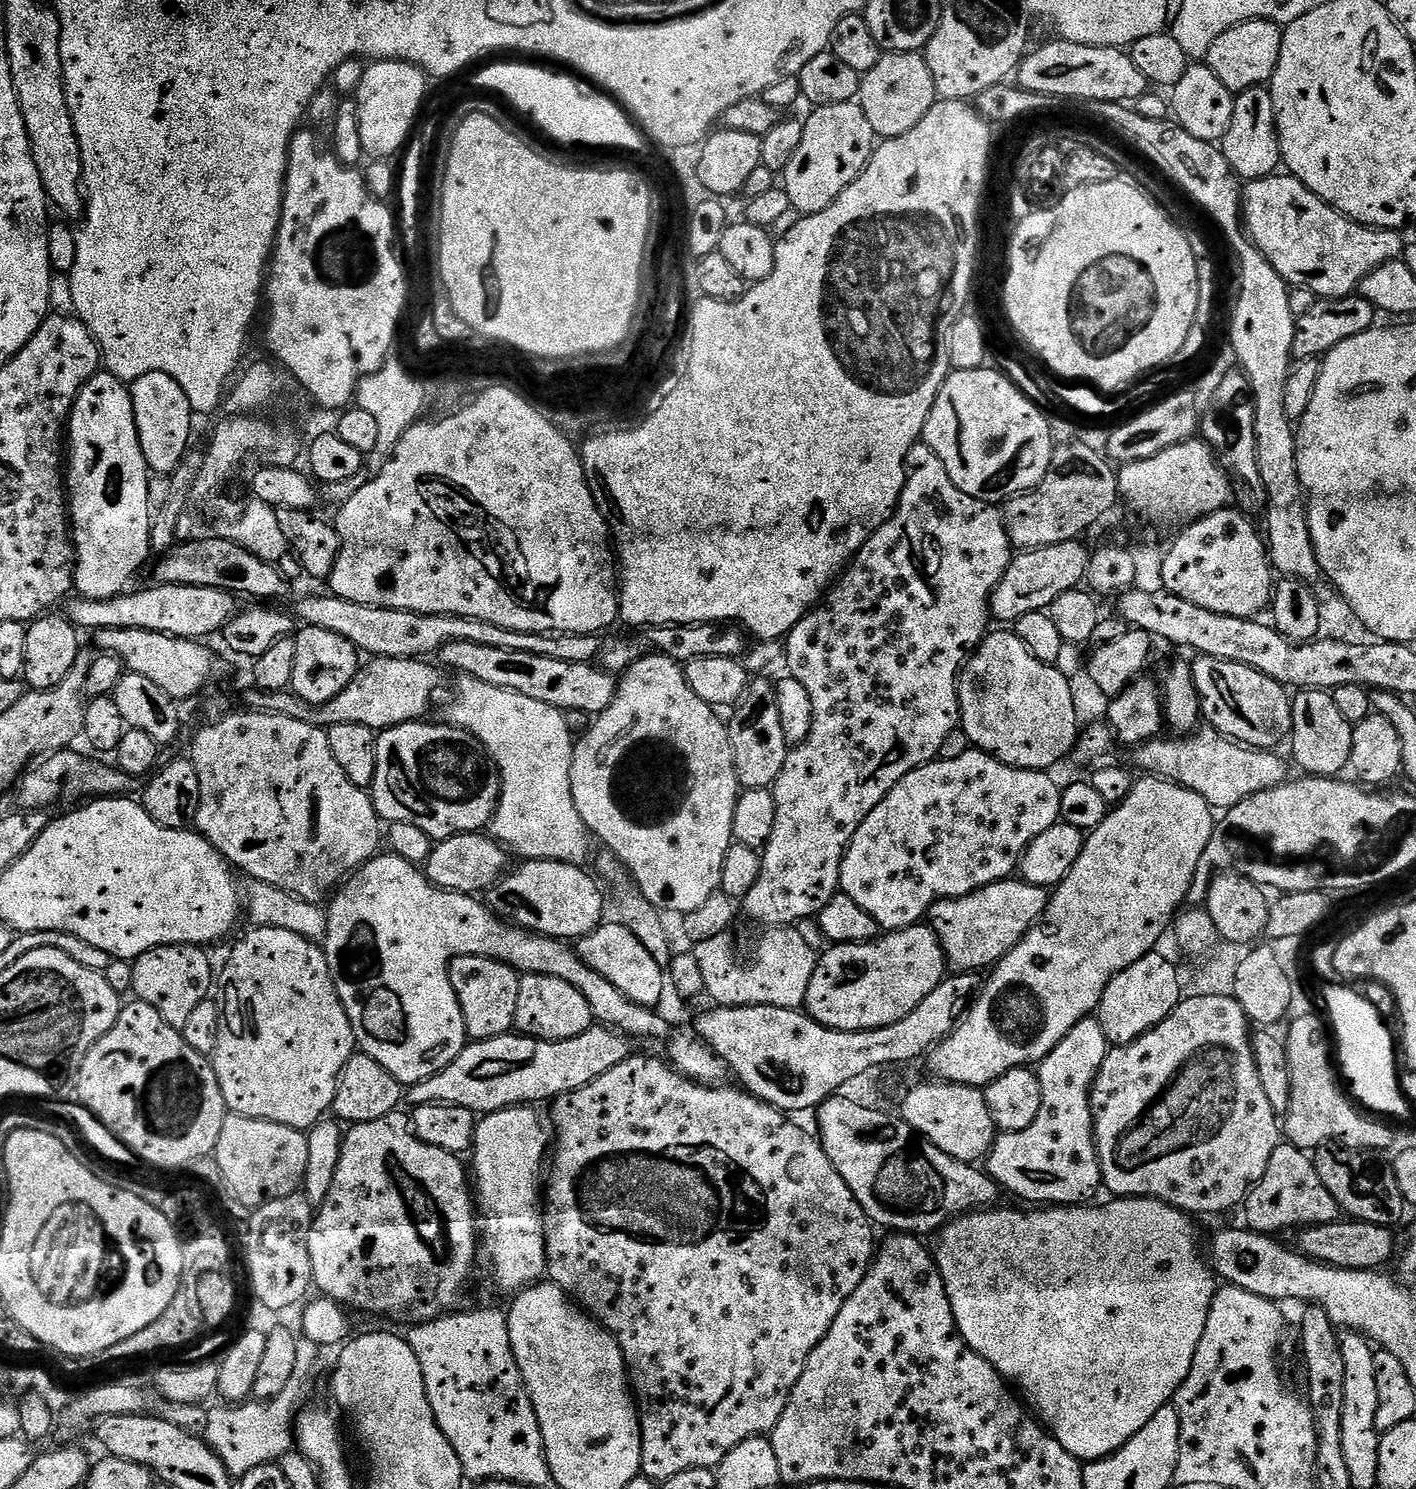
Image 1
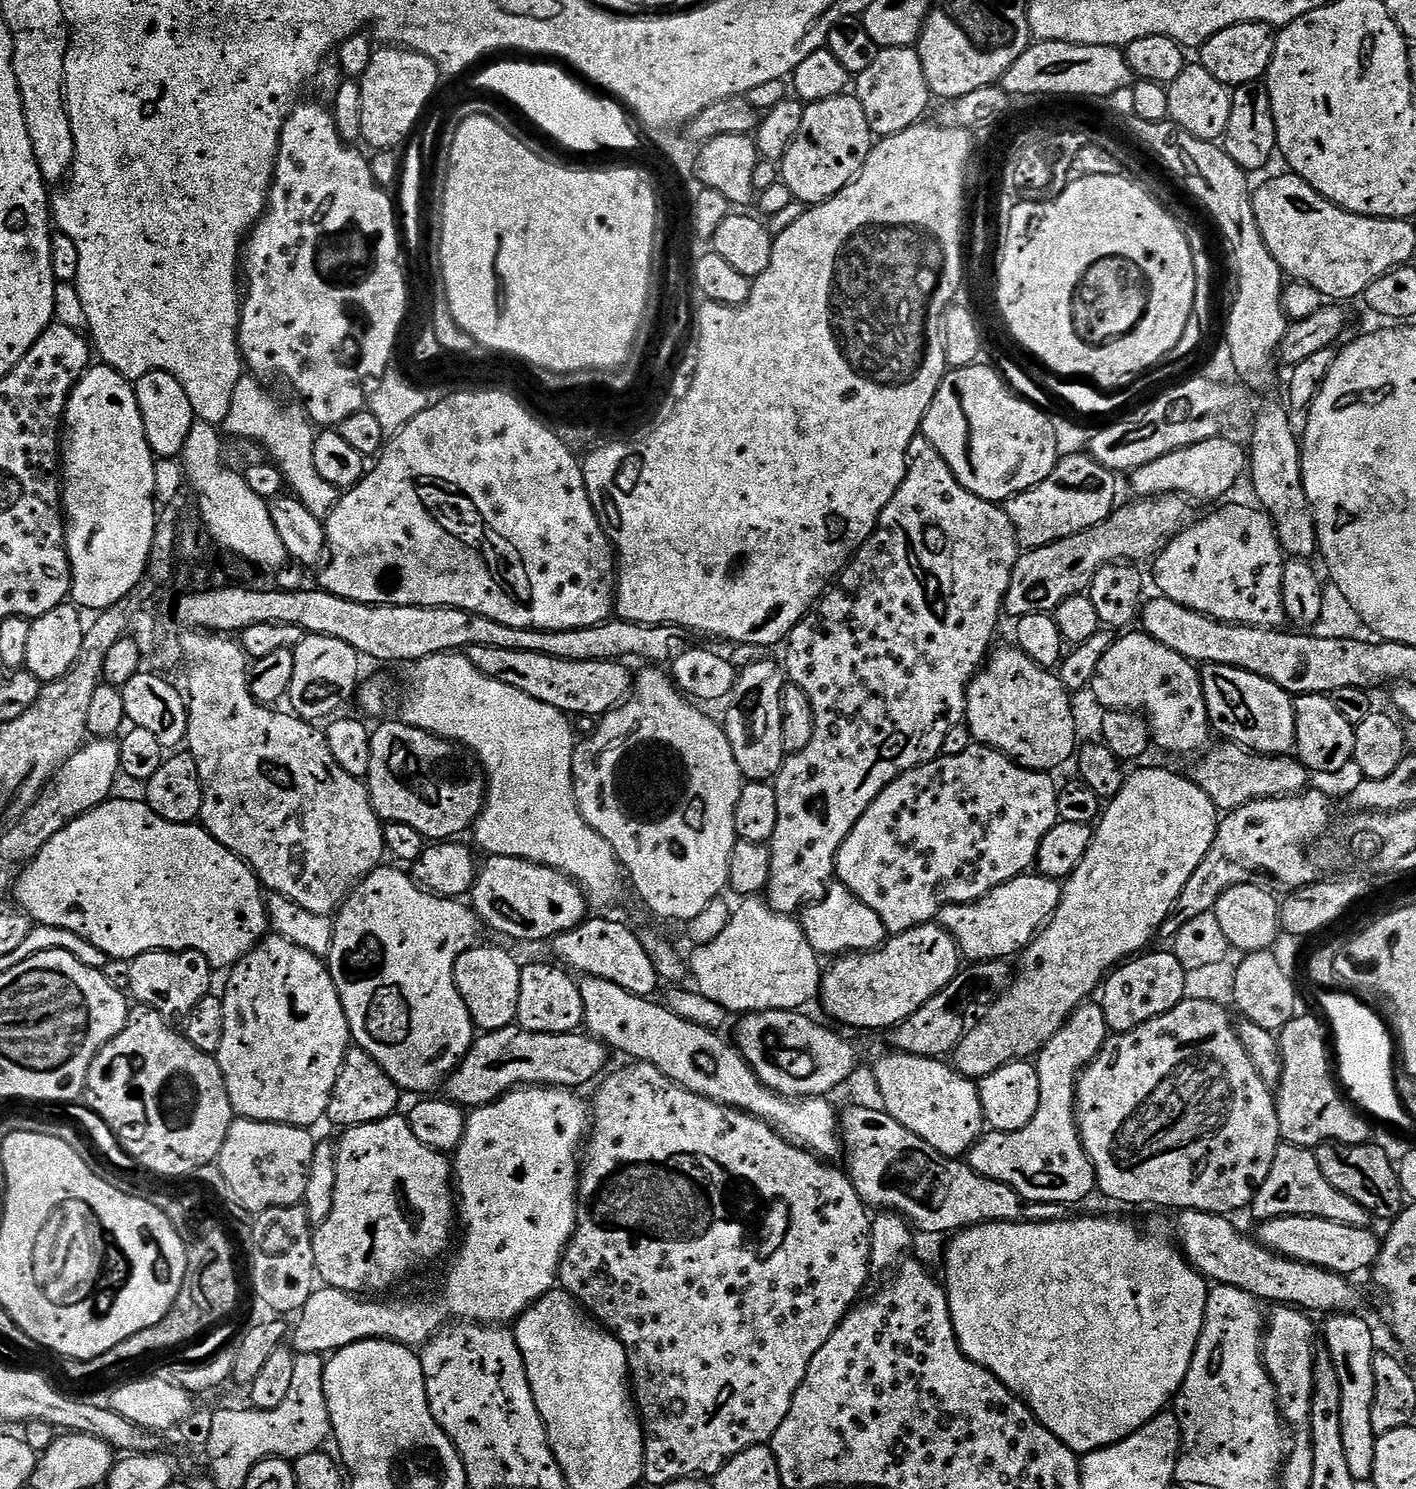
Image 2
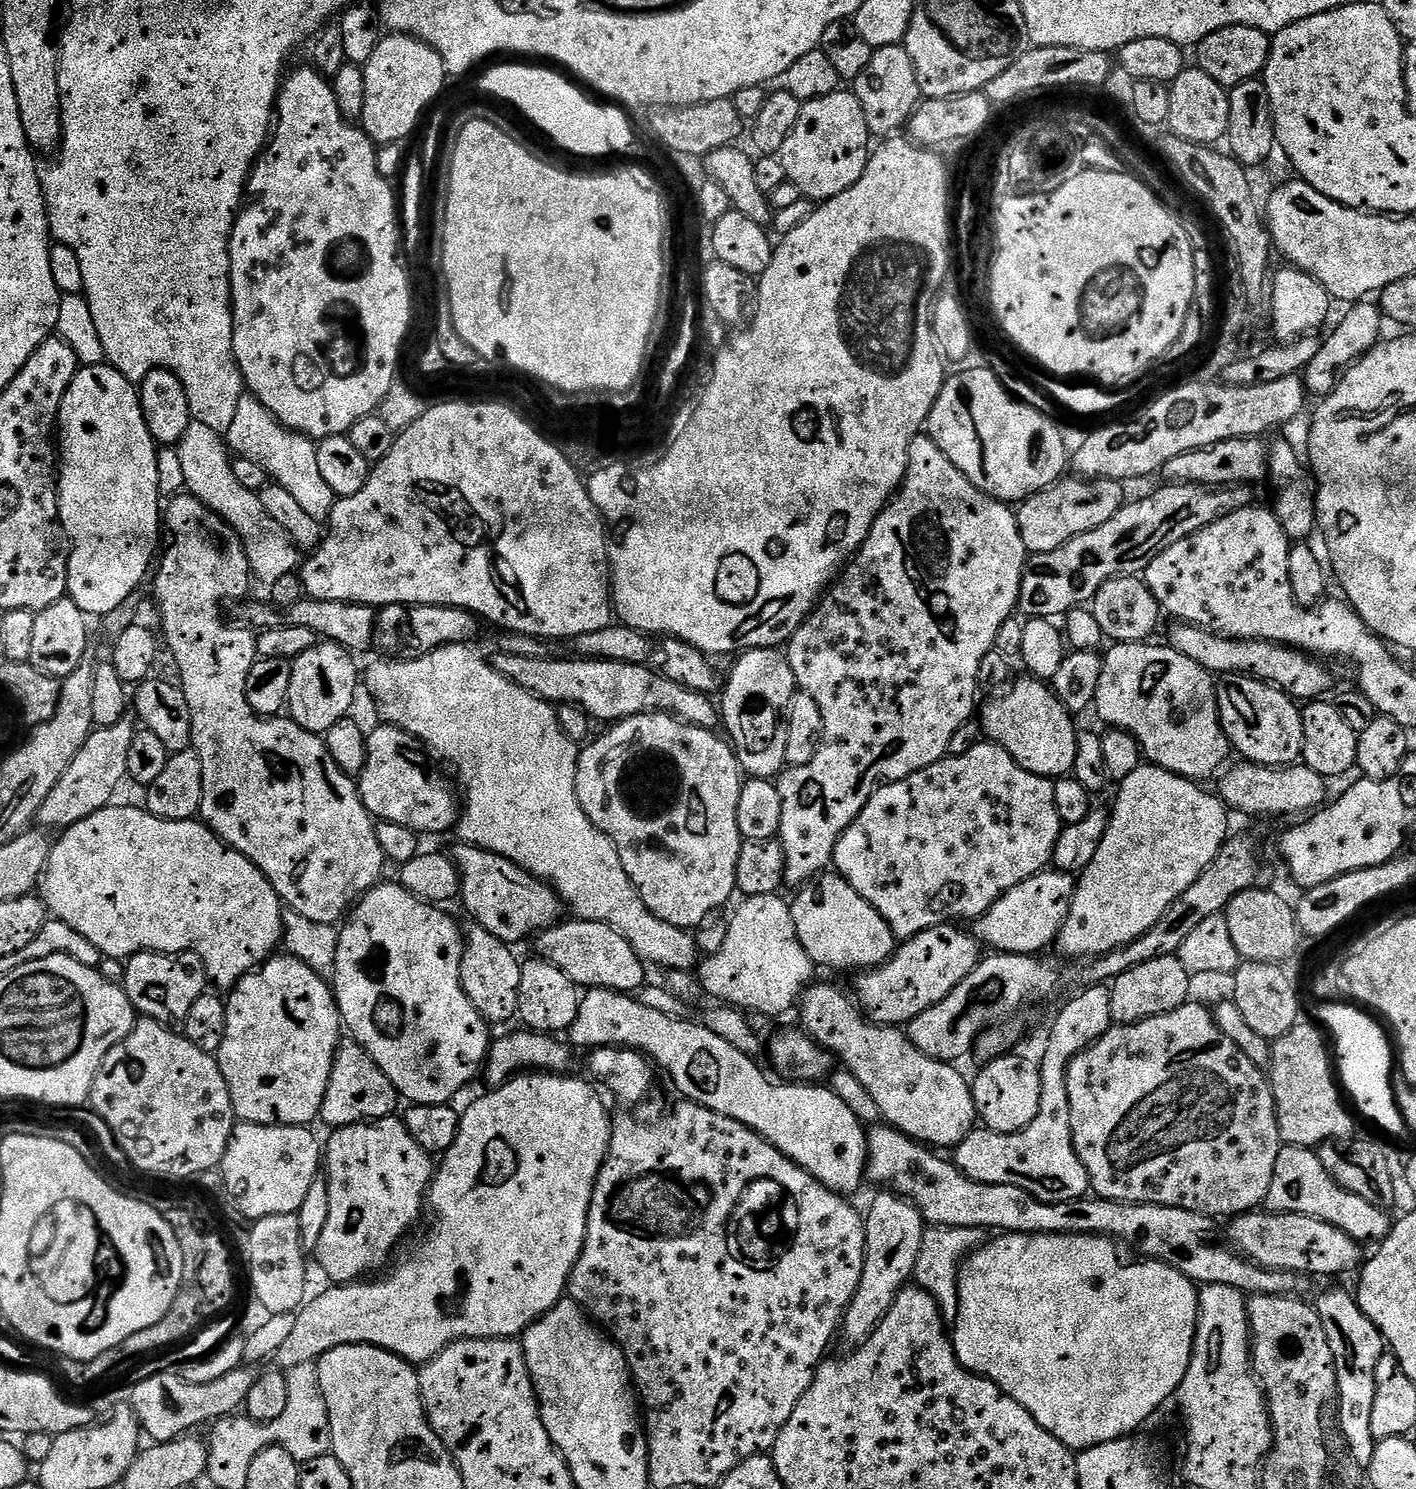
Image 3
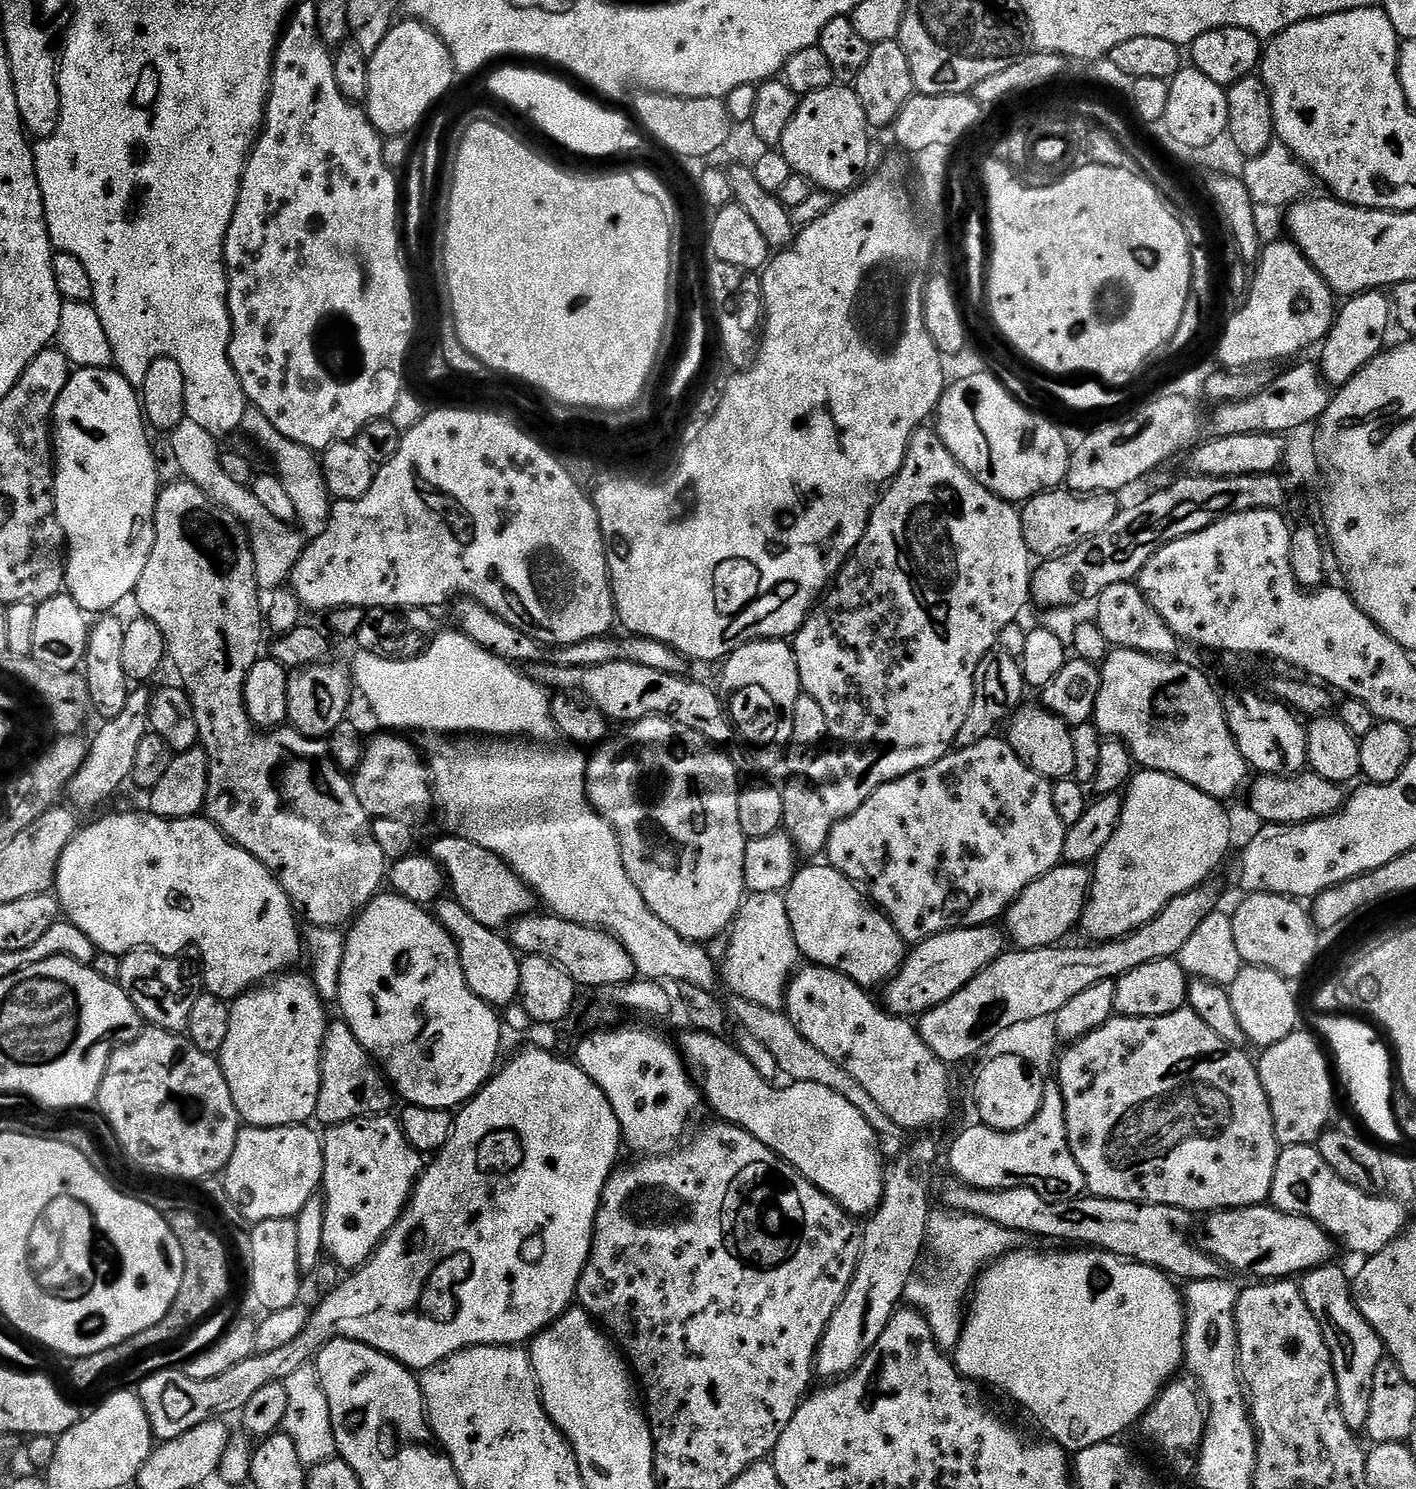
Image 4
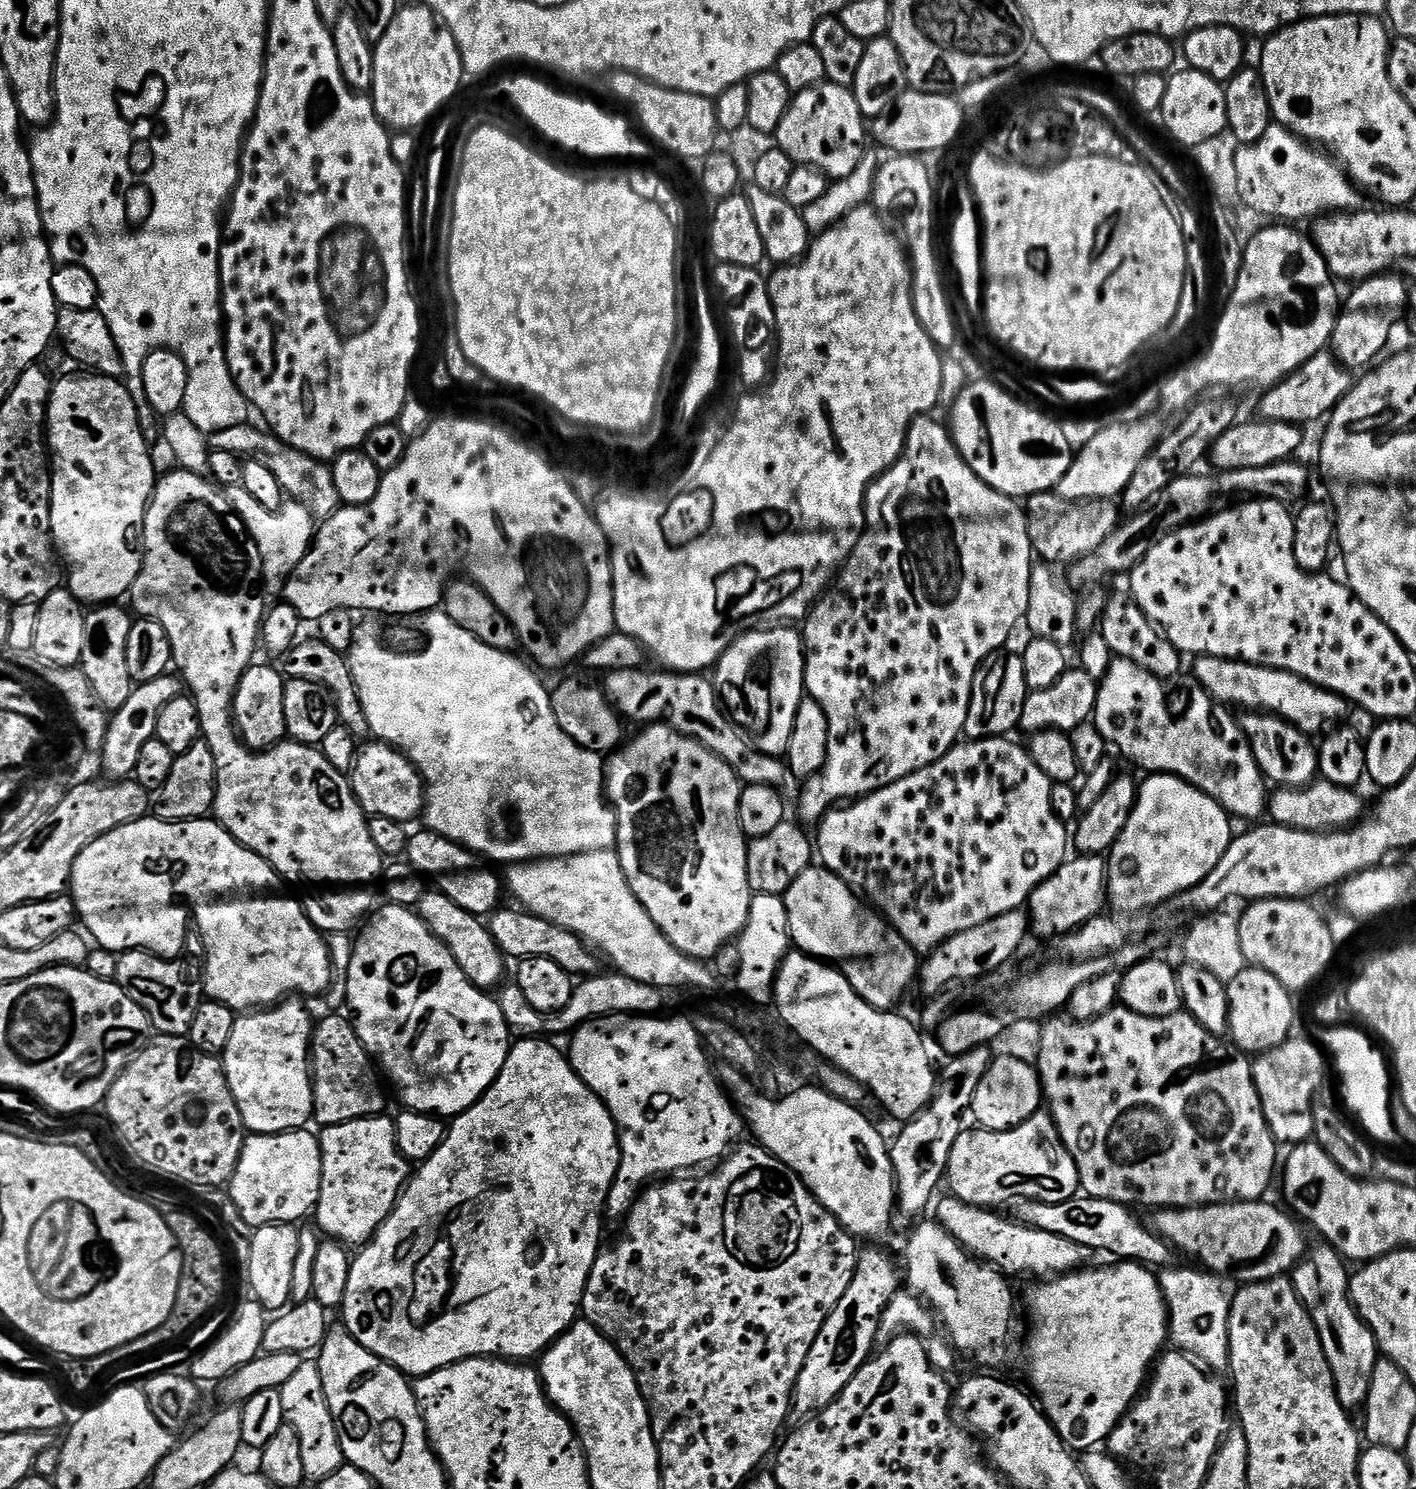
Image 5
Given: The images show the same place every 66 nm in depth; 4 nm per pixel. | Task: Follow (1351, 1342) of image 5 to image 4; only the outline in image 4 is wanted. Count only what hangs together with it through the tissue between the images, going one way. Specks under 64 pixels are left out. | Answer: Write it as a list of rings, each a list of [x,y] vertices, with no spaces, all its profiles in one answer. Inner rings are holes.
[[[1336,1262],[1323,1264],[1321,1268],[1312,1268],[1303,1273],[1299,1286],[1306,1306],[1310,1306],[1314,1318],[1318,1318],[1318,1326],[1322,1326],[1322,1334],[1330,1350],[1334,1378],[1338,1382],[1338,1406],[1342,1410],[1342,1418],[1346,1418],[1346,1426],[1350,1426],[1352,1432],[1363,1433],[1370,1418],[1374,1370],[1378,1370],[1378,1362],[1385,1359],[1385,1346],[1370,1322],[1366,1322],[1366,1318],[1356,1308],[1350,1276]]]

